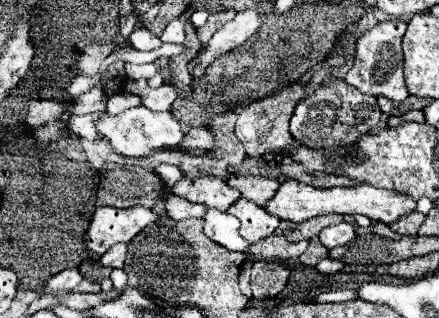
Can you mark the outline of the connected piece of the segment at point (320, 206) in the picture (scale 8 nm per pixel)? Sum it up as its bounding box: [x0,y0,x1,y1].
[264,179,416,223]

